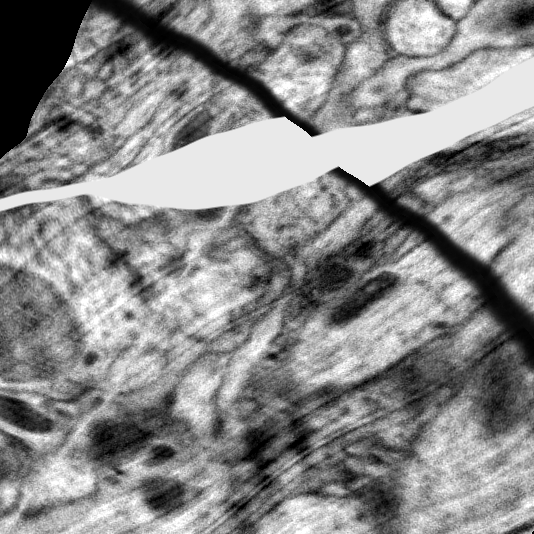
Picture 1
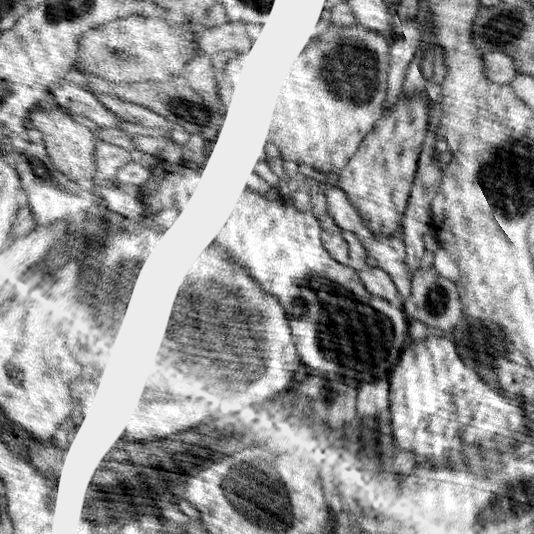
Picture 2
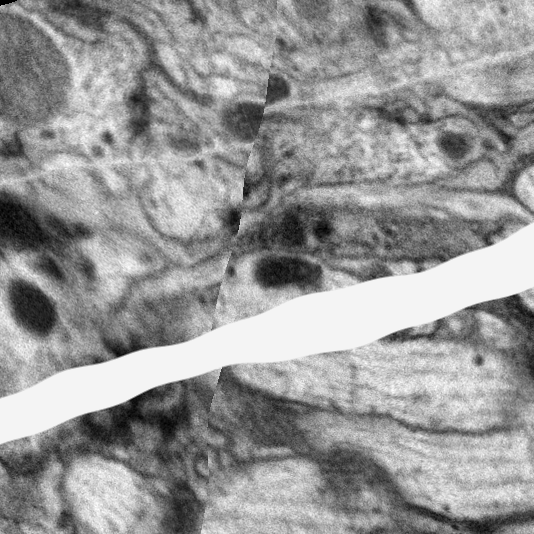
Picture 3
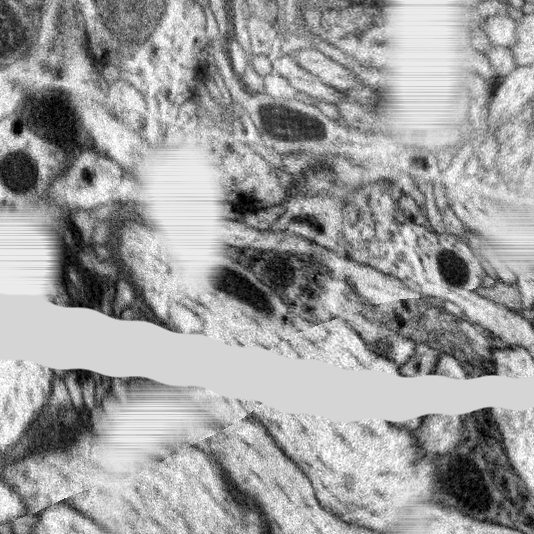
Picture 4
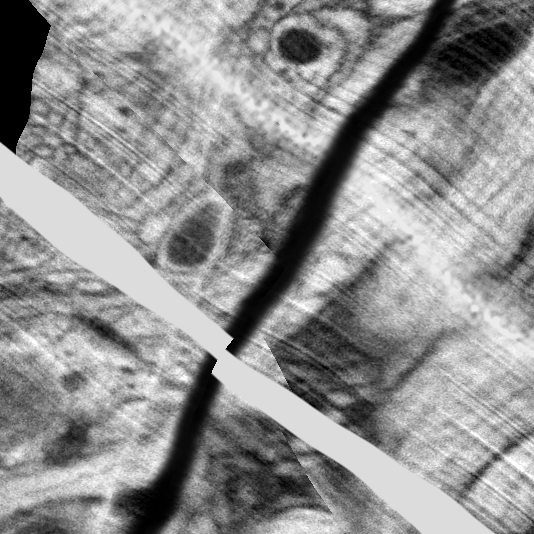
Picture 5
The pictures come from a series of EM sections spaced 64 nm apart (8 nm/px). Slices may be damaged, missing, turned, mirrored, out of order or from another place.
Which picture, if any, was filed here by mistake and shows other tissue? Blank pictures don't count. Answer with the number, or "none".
2

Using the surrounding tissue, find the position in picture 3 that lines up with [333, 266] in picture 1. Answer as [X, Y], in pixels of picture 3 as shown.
[295, 220]

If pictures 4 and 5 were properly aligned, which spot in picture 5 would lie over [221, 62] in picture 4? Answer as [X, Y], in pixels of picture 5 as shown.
[96, 305]

